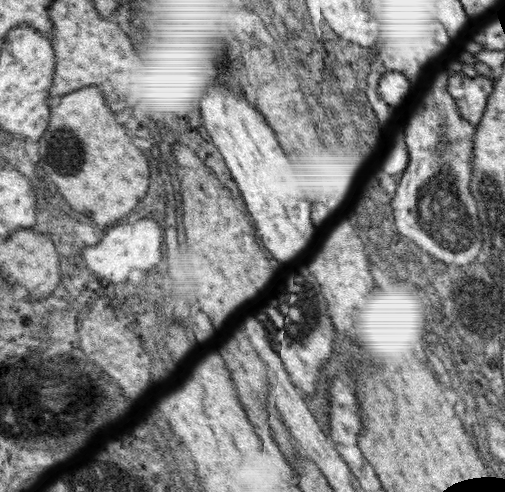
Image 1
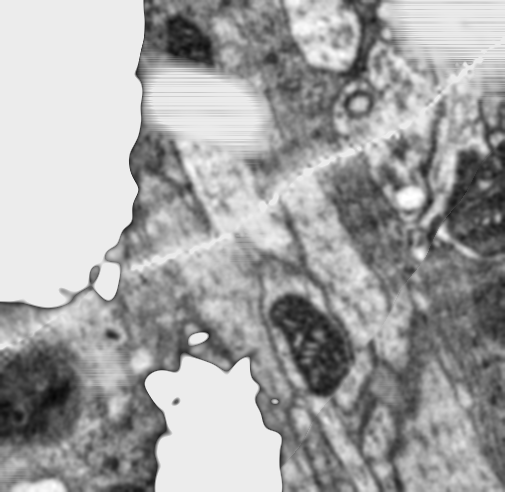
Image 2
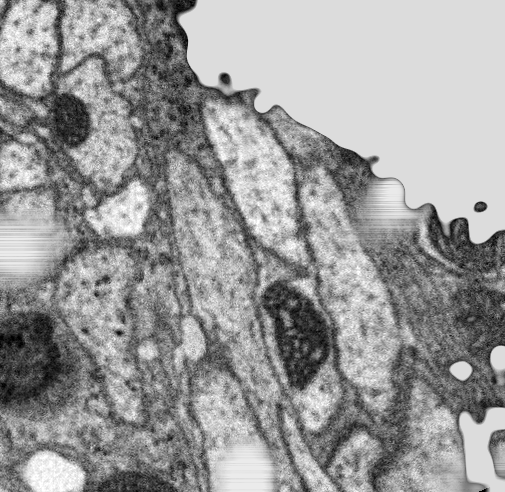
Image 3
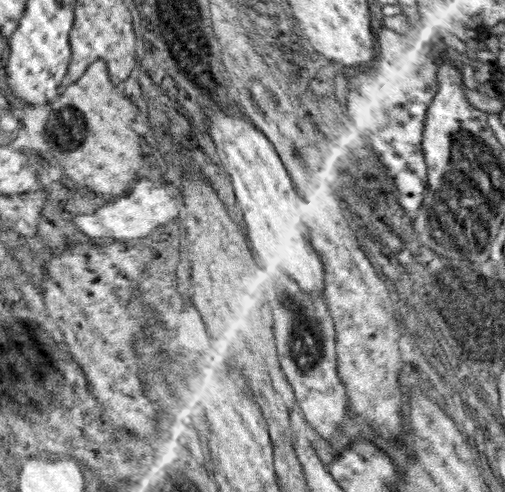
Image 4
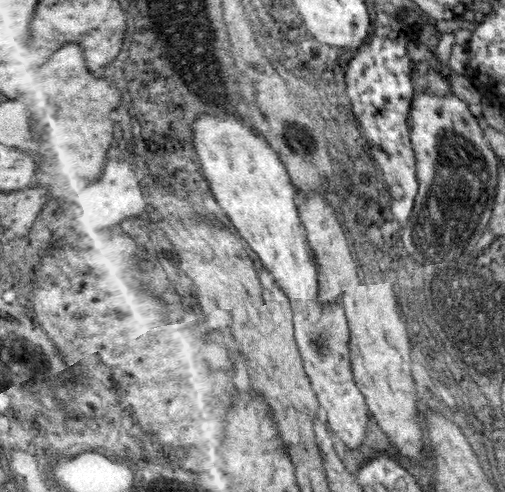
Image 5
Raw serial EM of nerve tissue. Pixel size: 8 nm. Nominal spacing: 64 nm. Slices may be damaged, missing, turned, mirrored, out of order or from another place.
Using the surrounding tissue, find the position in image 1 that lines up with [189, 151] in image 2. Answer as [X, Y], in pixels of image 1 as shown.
[240, 163]

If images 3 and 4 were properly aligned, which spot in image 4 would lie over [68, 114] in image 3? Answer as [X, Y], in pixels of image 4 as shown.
[62, 126]

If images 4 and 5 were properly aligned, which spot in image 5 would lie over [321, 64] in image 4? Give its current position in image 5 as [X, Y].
[317, 46]

